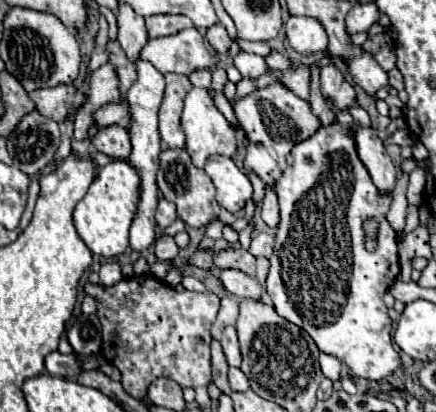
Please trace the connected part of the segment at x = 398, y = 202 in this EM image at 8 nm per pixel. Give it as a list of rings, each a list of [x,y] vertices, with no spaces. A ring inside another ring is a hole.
[[[402,172],[400,178],[398,178],[398,186],[394,190],[394,196],[392,196],[392,206],[390,206],[390,212],[388,212],[388,222],[390,226],[396,230],[396,232],[402,232],[404,230],[404,220],[406,220],[406,188],[408,188],[408,172]]]

